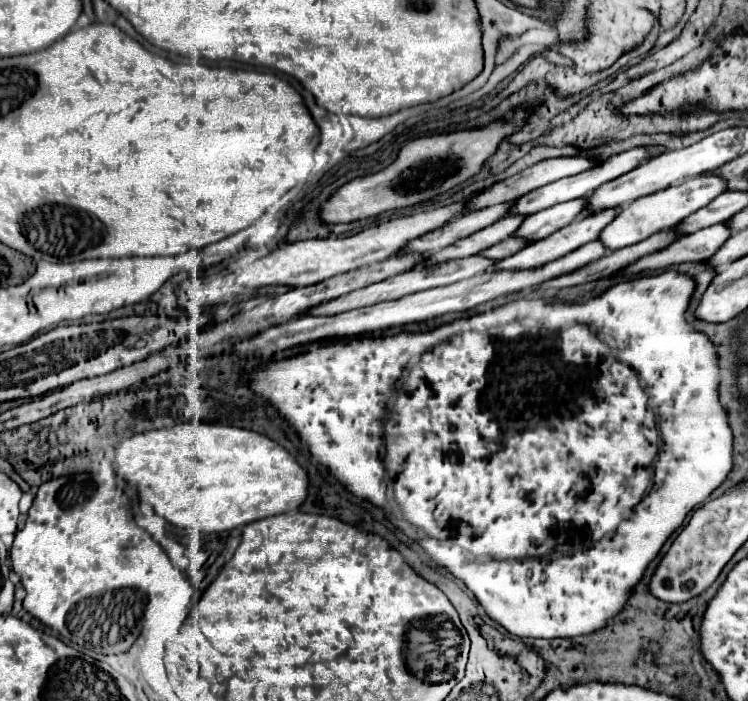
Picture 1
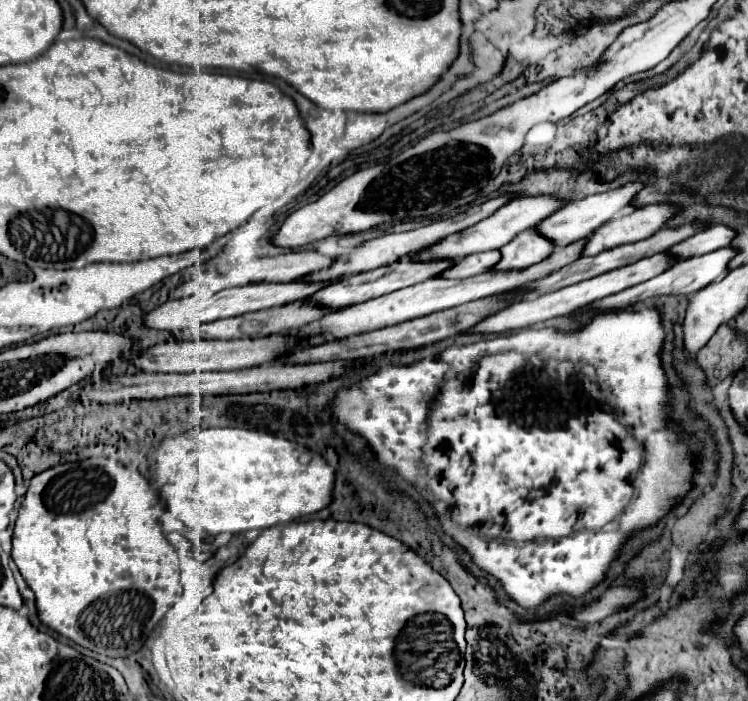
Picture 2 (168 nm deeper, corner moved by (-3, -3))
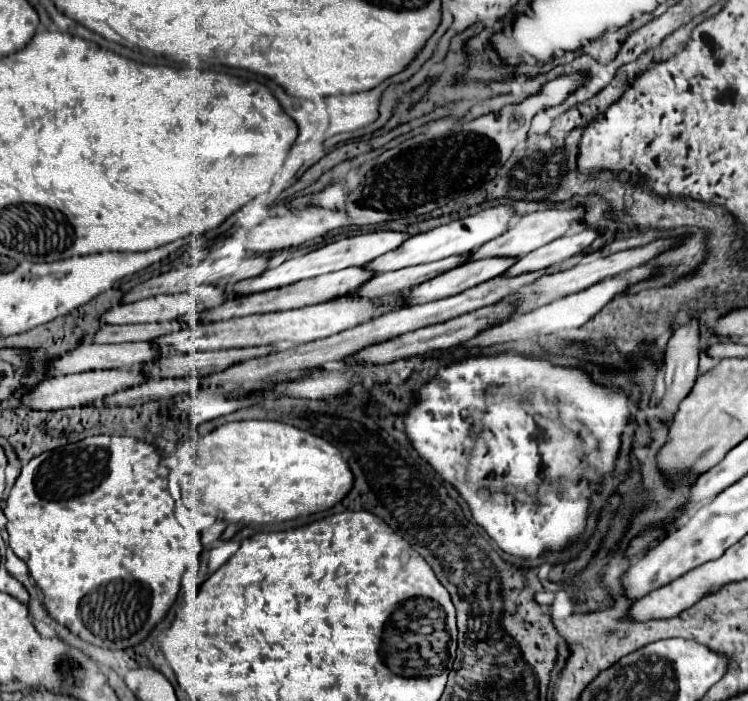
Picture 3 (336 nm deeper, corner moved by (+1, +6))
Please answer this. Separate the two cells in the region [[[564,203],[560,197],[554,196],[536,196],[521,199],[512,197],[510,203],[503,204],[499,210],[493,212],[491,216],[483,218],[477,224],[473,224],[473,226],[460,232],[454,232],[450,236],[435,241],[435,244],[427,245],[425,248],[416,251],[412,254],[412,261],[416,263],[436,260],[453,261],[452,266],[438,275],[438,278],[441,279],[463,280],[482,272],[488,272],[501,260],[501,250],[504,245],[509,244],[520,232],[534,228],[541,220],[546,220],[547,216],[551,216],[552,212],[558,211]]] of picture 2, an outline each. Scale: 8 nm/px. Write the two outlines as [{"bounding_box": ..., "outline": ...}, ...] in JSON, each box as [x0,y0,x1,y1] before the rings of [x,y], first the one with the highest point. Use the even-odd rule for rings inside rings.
[{"bounding_box":[412,196,564,263],"outline":[[[536,196],[521,199],[512,197],[510,203],[503,204],[499,210],[493,212],[491,216],[483,218],[477,224],[473,224],[473,226],[460,232],[454,232],[450,236],[435,241],[435,244],[427,245],[425,248],[416,251],[412,254],[412,261],[416,263],[436,260],[457,261],[476,252],[501,251],[503,246],[509,244],[517,234],[529,228],[534,228],[541,220],[546,220],[547,216],[551,216],[552,212],[558,211],[564,203],[560,197],[554,196]]]},{"bounding_box":[438,250,501,280],"outline":[[[489,250],[470,254],[465,258],[453,261],[453,265],[446,268],[446,271],[440,273],[438,278],[463,280],[471,278],[482,272],[492,270],[495,264],[501,260],[500,250]]]}]

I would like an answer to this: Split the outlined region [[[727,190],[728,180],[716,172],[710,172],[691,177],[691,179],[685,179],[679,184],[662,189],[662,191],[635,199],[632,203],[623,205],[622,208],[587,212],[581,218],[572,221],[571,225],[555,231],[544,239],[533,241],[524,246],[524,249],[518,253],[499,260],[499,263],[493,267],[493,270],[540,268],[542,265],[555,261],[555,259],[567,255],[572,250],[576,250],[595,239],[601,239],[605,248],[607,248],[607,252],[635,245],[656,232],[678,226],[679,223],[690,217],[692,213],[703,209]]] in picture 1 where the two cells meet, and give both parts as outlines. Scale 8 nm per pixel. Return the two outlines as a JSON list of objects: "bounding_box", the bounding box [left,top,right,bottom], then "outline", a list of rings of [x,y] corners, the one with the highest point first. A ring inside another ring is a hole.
[{"bounding_box":[599,172,728,252],"outline":[[[716,172],[685,179],[683,182],[679,182],[679,184],[674,184],[671,187],[662,189],[662,191],[651,193],[646,195],[646,197],[635,199],[632,203],[628,203],[628,205],[623,205],[622,208],[619,208],[619,216],[616,216],[600,232],[599,239],[604,243],[607,252],[635,245],[656,232],[678,226],[679,223],[690,217],[692,213],[703,209],[727,190],[728,180]]]},{"bounding_box":[493,208,619,270],"outline":[[[619,208],[602,209],[601,211],[587,212],[581,218],[572,221],[571,225],[563,227],[559,231],[548,235],[544,239],[533,241],[530,244],[524,246],[524,249],[516,254],[506,257],[506,259],[499,260],[499,263],[493,267],[493,270],[524,270],[540,268],[542,265],[547,264],[550,261],[571,253],[572,250],[576,250],[582,245],[594,241],[600,238],[600,232],[606,228],[606,226],[619,216]]]}]

